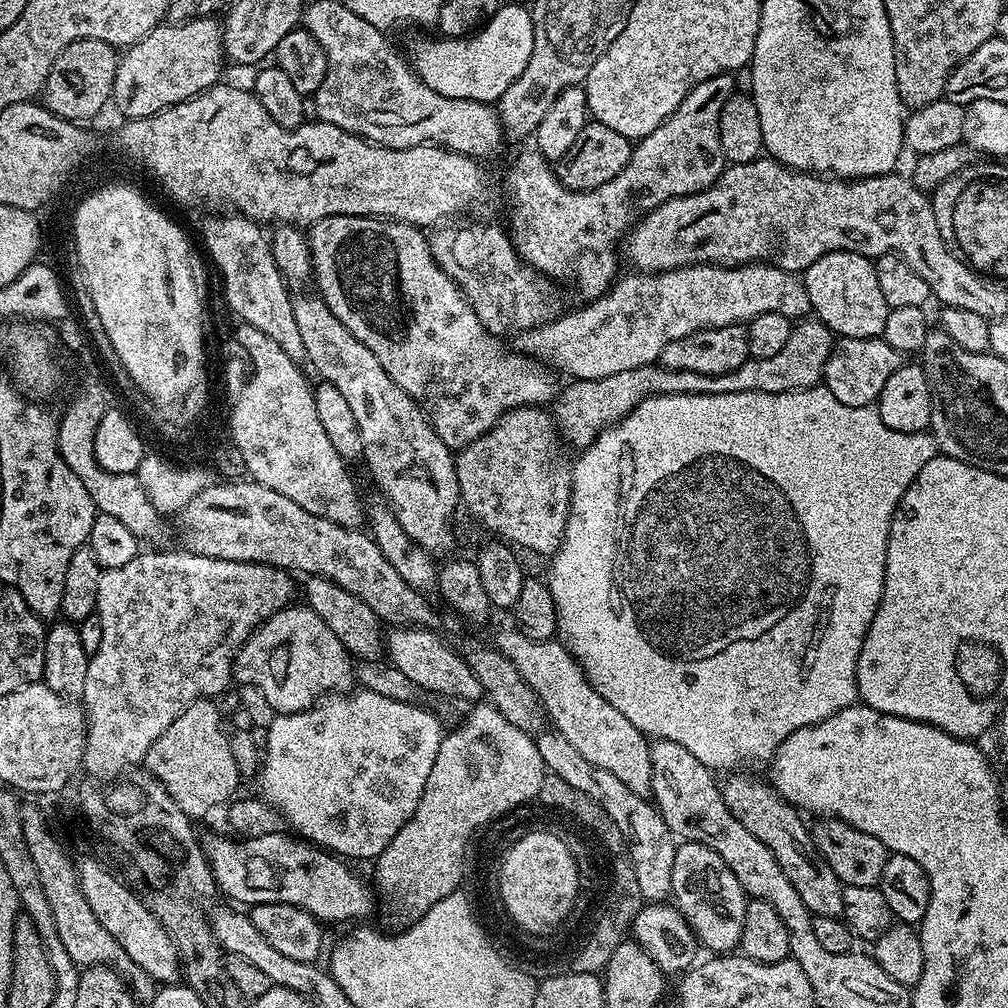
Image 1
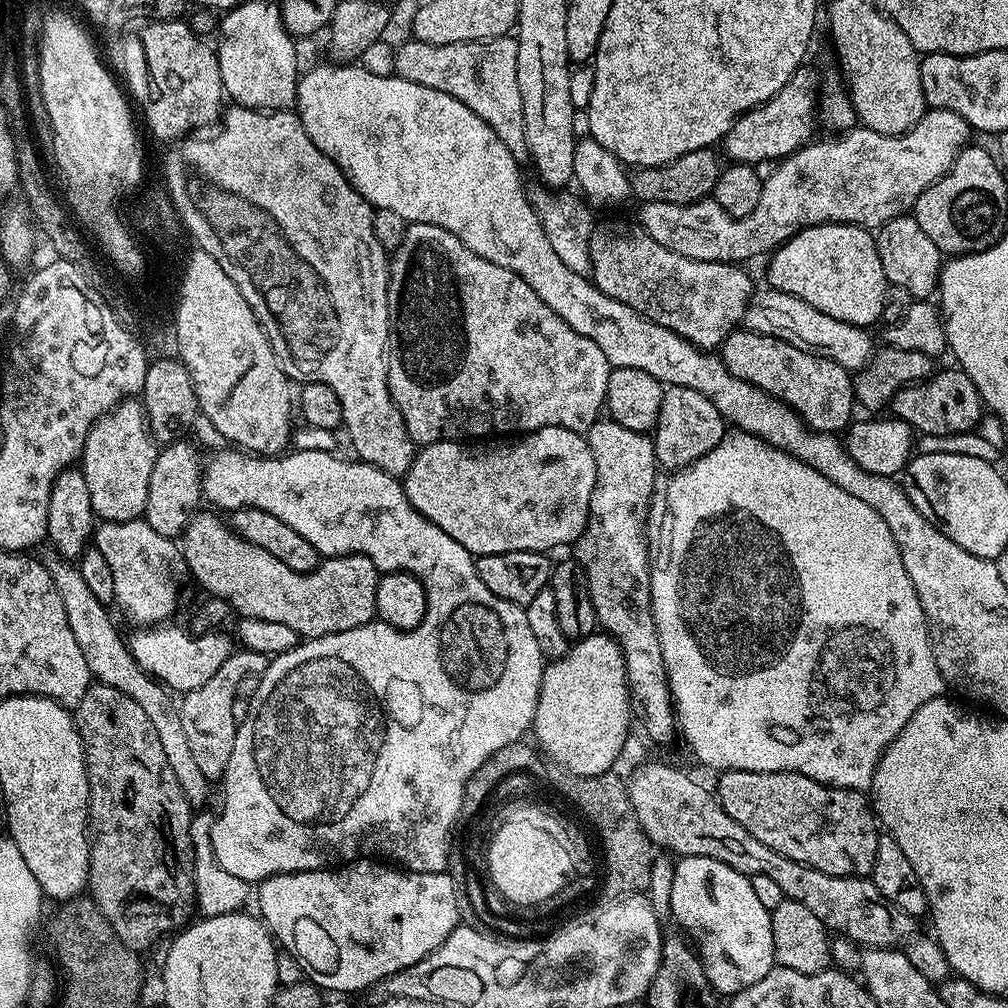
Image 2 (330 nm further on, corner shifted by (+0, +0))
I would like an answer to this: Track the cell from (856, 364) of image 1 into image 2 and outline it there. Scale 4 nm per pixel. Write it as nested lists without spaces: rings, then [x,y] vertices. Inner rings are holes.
[[[951,366],[945,372],[933,371],[923,382],[900,388],[890,402],[895,419],[905,420],[920,436],[945,436],[973,431],[982,419],[982,401],[974,382],[959,367]]]

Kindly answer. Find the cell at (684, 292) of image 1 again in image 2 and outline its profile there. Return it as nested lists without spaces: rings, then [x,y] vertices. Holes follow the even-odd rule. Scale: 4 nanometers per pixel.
[[[765,287],[763,291],[753,295],[742,313],[742,324],[747,331],[790,342],[790,346],[798,346],[798,350],[830,358],[838,362],[838,366],[849,370],[859,370],[872,359],[874,347],[868,337],[868,328],[859,328],[850,322],[838,322],[838,318],[830,318],[830,314],[822,314],[822,310],[814,310],[814,306],[802,302],[802,298],[780,292],[777,288]]]

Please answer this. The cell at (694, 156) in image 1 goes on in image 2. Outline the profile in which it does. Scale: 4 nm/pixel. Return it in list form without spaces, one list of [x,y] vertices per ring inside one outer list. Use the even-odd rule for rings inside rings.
[[[802,66],[790,78],[790,82],[786,82],[786,86],[774,94],[774,98],[752,108],[733,122],[732,129],[724,135],[722,152],[729,161],[738,164],[761,166],[767,160],[779,162],[809,143],[815,128],[818,128],[816,76],[808,66]]]

